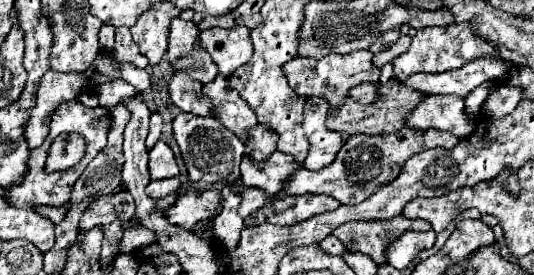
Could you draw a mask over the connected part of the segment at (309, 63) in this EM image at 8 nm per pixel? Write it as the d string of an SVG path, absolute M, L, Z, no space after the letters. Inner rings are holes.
M356 50L352 54L328 54L320 60L314 58L300 58L295 56L282 68L288 76L288 84L302 96L322 96L332 106L338 106L346 96L348 90L360 82L378 82L380 68L372 64L372 52L370 50Z

